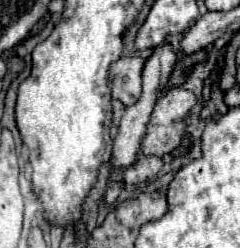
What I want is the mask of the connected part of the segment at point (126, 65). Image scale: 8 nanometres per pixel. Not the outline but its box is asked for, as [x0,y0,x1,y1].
[111,56,145,106]

